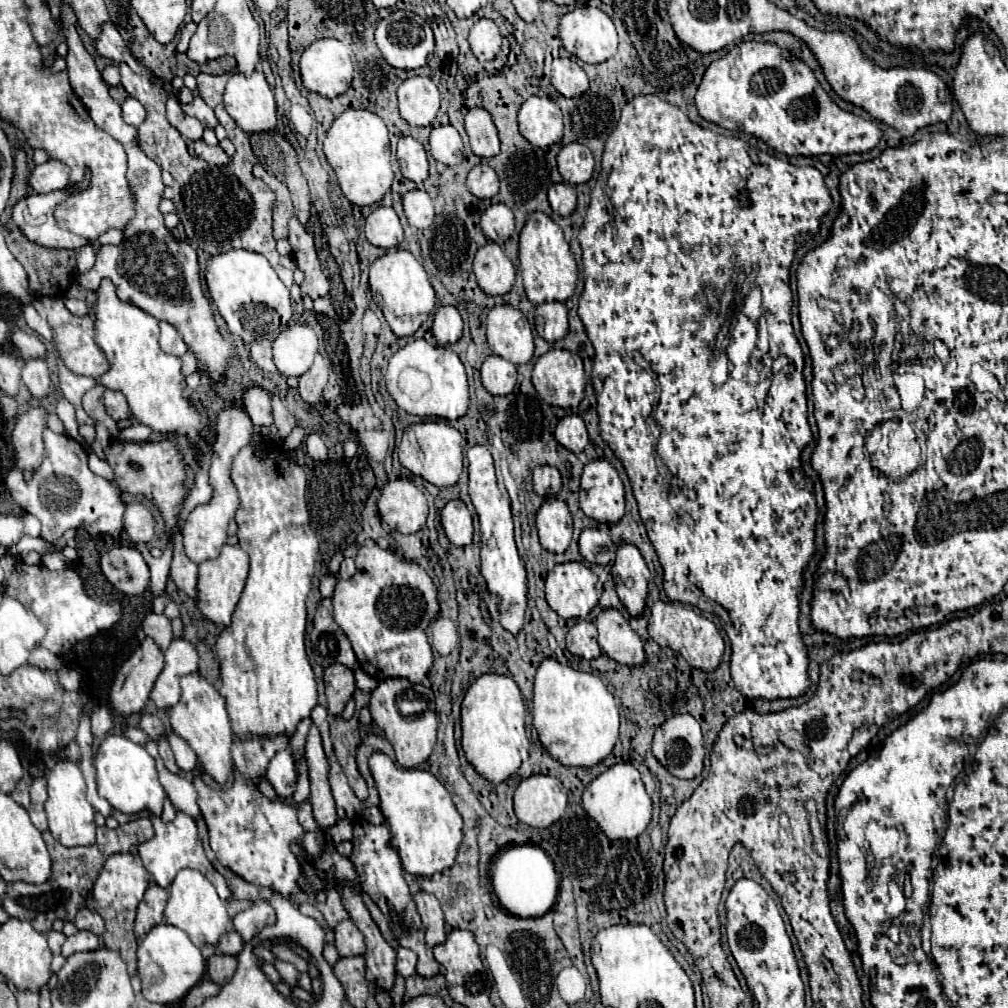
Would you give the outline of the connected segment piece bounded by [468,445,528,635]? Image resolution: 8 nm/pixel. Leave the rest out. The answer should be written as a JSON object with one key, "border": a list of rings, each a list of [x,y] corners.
{"border":[[[476,445],[468,451],[468,473],[470,473],[470,485],[468,493],[476,507],[476,513],[480,517],[480,531],[482,531],[482,575],[488,585],[488,591],[500,597],[500,625],[510,631],[512,635],[518,635],[524,627],[524,613],[526,613],[526,601],[528,601],[528,581],[526,581],[526,569],[524,561],[518,555],[516,543],[514,543],[514,523],[510,513],[510,497],[506,497],[498,489],[496,471],[494,471],[494,459],[488,451],[488,447]]]}

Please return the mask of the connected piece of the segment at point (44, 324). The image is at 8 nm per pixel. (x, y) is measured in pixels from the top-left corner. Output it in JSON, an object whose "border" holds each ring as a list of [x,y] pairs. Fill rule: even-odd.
{"border":[[[26,305],[26,307],[24,307],[24,317],[26,317],[28,327],[30,327],[32,331],[36,331],[42,339],[46,339],[48,343],[52,343],[52,341],[54,341],[52,327],[48,325],[48,321],[46,321],[44,317],[40,317],[40,315],[36,313],[36,309],[34,309],[32,305]]]}

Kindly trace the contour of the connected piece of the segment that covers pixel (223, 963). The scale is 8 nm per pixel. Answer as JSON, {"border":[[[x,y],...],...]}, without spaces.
{"border":[[[212,955],[208,961],[208,977],[218,985],[228,983],[236,973],[236,957],[234,955]]]}

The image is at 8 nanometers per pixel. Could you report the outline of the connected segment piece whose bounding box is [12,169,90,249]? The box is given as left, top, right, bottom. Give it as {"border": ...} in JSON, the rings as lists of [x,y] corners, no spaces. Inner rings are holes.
{"border":[[[86,169],[84,181],[76,183],[74,187],[68,187],[68,189],[64,189],[64,191],[56,191],[54,195],[52,195],[52,193],[46,193],[46,195],[28,195],[24,201],[18,201],[18,203],[14,205],[12,219],[14,219],[14,223],[22,229],[22,233],[24,233],[30,241],[34,241],[34,243],[38,243],[38,245],[42,245],[42,247],[52,247],[52,249],[78,249],[78,247],[84,247],[84,245],[88,245],[90,241],[84,239],[84,237],[80,237],[80,235],[74,235],[74,233],[62,229],[62,227],[58,225],[58,221],[56,221],[54,209],[56,209],[60,203],[64,203],[70,195],[76,195],[76,193],[88,189],[88,187],[90,187],[90,169]]]}

